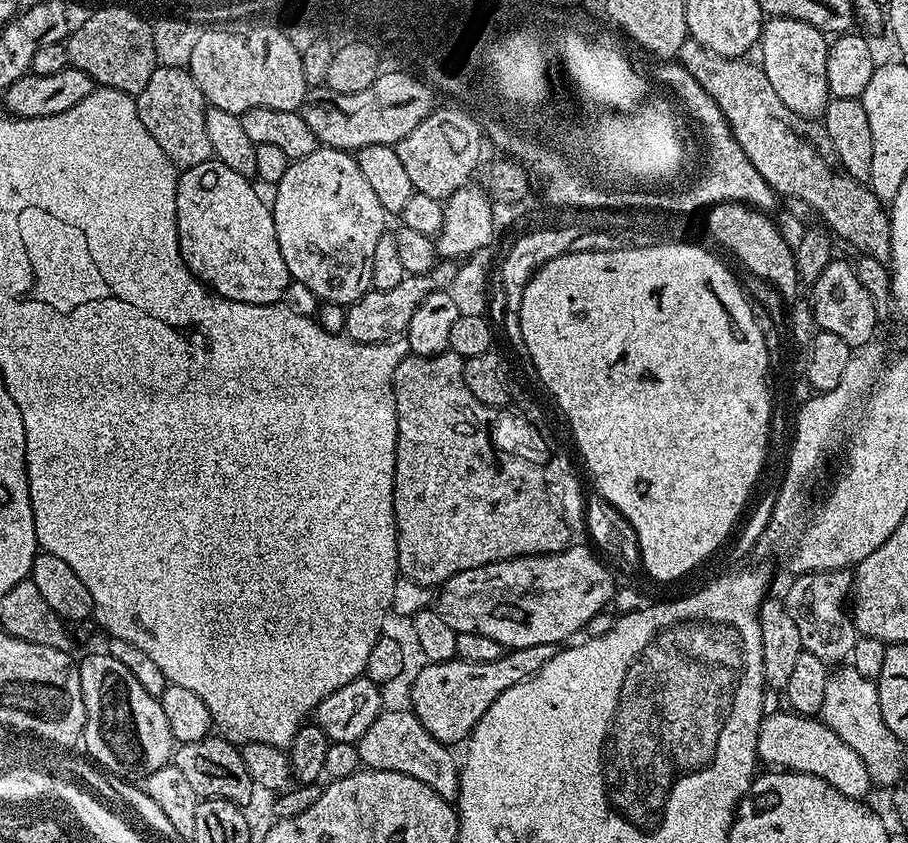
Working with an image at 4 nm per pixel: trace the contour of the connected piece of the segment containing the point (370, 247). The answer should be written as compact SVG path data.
M318 146L314 150L314 154L306 154L306 158L293 160L289 163L286 174L282 174L280 181L275 184L274 192L276 192L276 197L270 200L272 217L274 218L274 234L278 234L278 250L282 250L282 258L288 267L289 277L295 283L297 280L302 287L309 288L320 302L347 306L366 295L372 288L372 271L370 270L370 266L374 263L374 249L378 247L378 238L382 238L382 234L386 230L386 224L384 224L386 213L382 202L378 202L374 190L370 190L370 185L367 184L365 176L362 175L362 170L358 170L358 162L355 155L349 154L347 151L339 148Z

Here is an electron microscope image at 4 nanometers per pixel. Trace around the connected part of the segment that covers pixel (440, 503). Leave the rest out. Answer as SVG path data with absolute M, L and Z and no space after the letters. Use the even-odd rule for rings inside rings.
M450 351L437 356L414 356L409 354L398 366L398 370L392 371L392 383L396 389L396 417L398 418L396 469L394 470L394 518L396 519L398 533L396 537L398 566L400 567L401 577L410 579L431 590L445 584L451 576L462 570L470 570L483 564L493 564L499 560L513 560L519 556L543 556L546 553L558 553L569 547L572 542L572 533L566 526L566 522L562 522L562 518L556 513L554 506L550 506L546 494L546 482L540 484L540 516L532 516L532 520L528 520L528 516L524 516L524 524L520 524L520 520L512 520L512 516L508 516L508 512L504 512L504 508L500 508L500 504L496 504L496 492L492 492L492 488L496 488L496 480L492 480L492 463L488 452L488 440L484 440L482 418L485 413L482 411L480 403L474 398L474 394L470 394L470 386L466 386L464 362L463 356Z

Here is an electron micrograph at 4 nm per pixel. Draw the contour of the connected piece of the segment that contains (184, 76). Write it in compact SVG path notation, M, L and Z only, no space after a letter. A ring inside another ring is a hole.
M157 66L154 74L150 74L150 82L146 82L146 87L134 99L142 126L150 130L150 138L162 146L166 158L170 158L177 169L193 168L213 159L206 132L206 101L187 67Z

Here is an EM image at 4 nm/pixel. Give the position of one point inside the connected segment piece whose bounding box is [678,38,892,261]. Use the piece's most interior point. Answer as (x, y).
(795, 155)

